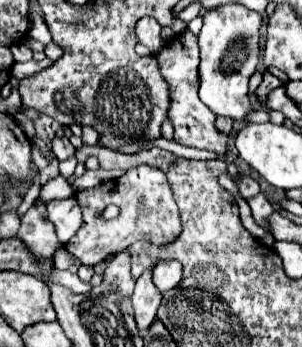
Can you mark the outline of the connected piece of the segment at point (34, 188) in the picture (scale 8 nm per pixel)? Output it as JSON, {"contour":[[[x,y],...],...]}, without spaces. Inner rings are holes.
{"contour":[[[36,175],[32,182],[33,183],[30,186],[28,192],[26,193],[23,199],[23,202],[20,204],[20,206],[17,209],[17,213],[19,217],[21,217],[21,215],[23,215],[23,213],[25,213],[27,209],[29,209],[29,207],[32,206],[32,204],[35,202],[35,200],[39,196],[39,192],[41,189],[39,177]]]}

